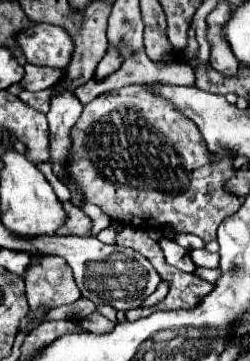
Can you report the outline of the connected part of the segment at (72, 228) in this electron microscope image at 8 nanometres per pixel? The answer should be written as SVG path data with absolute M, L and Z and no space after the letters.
M63 202L65 206L65 214L67 214L67 220L65 224L57 230L57 234L65 236L65 234L73 234L73 236L91 236L91 218L75 208L71 202Z

